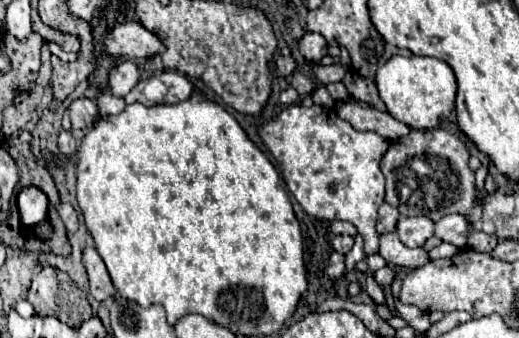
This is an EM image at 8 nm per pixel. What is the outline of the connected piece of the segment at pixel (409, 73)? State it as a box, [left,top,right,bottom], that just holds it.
[375,56,457,130]

